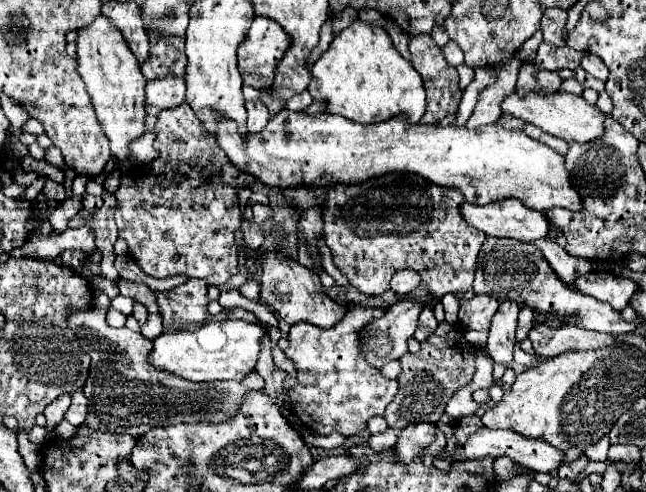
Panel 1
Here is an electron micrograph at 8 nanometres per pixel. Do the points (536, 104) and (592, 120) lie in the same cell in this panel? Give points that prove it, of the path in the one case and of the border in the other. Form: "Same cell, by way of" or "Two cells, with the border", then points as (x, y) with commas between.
Same cell, by way of (563, 119)

